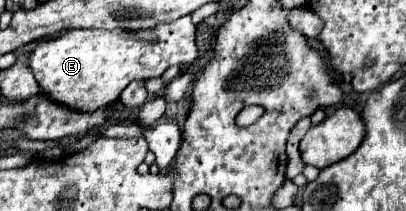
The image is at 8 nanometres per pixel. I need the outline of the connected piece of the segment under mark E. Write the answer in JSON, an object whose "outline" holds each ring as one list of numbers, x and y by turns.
{"outline":[[181,17,155,31,105,31,71,29,63,35,41,41,27,59,41,91,55,103,73,111,93,113,113,105,131,81,161,77,171,65,191,65,197,59,195,25,191,17]]}

